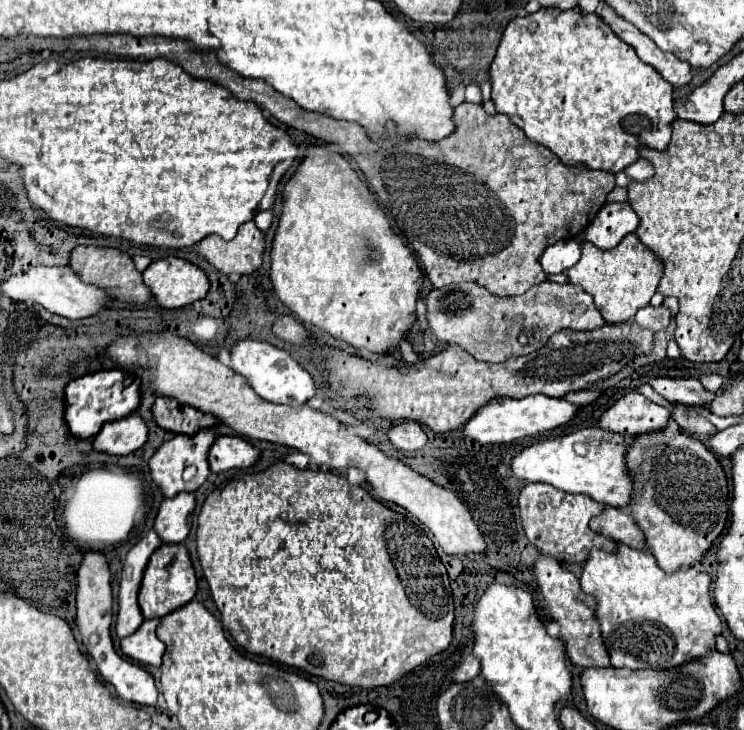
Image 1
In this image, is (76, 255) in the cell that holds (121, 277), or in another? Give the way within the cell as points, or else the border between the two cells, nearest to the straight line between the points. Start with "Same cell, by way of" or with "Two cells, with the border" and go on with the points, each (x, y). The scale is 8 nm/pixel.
Same cell, by way of (112, 277), (91, 259)

